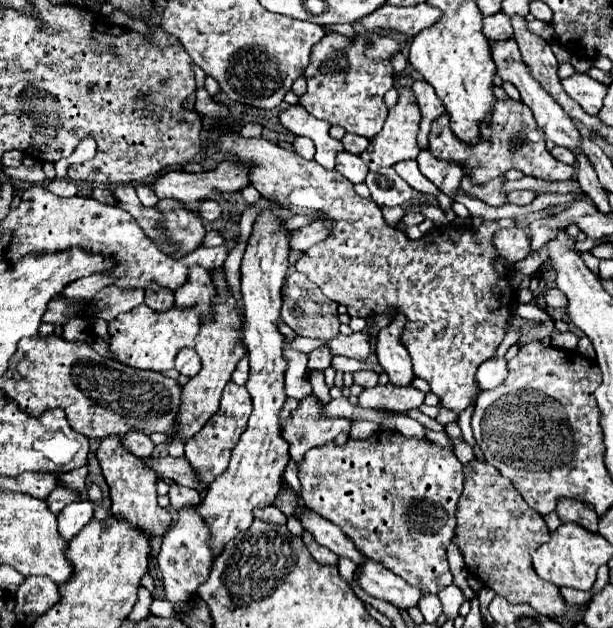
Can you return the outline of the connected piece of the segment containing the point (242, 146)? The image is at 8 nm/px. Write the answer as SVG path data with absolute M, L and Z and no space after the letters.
M224 131L214 141L216 149L228 159L236 163L244 163L250 169L250 183L260 191L260 195L274 199L276 203L292 209L296 215L312 215L318 213L322 219L334 219L332 235L320 245L310 247L298 259L296 269L308 279L312 279L326 297L336 303L348 307L350 317L370 317L378 313L404 313L406 325L402 331L402 343L408 349L414 365L414 375L428 381L430 391L438 395L440 407L454 411L460 415L466 407L476 403L480 393L476 371L482 361L490 359L506 331L500 327L504 319L508 319L512 305L518 303L516 289L508 283L506 277L496 275L492 269L492 259L496 259L496 249L492 245L492 235L498 229L514 227L514 219L500 219L496 223L482 223L480 229L462 229L462 227L442 227L424 235L418 241L406 237L398 227L390 227L380 207L370 201L358 197L354 191L354 183L344 179L338 171L328 171L316 161L308 161L300 157L292 149L284 149L264 137L242 137L238 131Z

